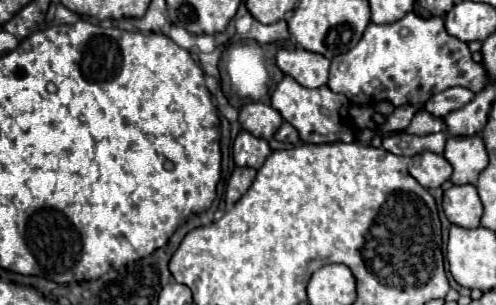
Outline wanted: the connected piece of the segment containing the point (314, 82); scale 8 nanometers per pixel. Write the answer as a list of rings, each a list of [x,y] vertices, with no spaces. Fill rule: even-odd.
[[[280,49],[276,55],[276,63],[286,75],[294,77],[308,89],[322,87],[328,81],[330,61],[320,53],[310,53],[306,49]]]

